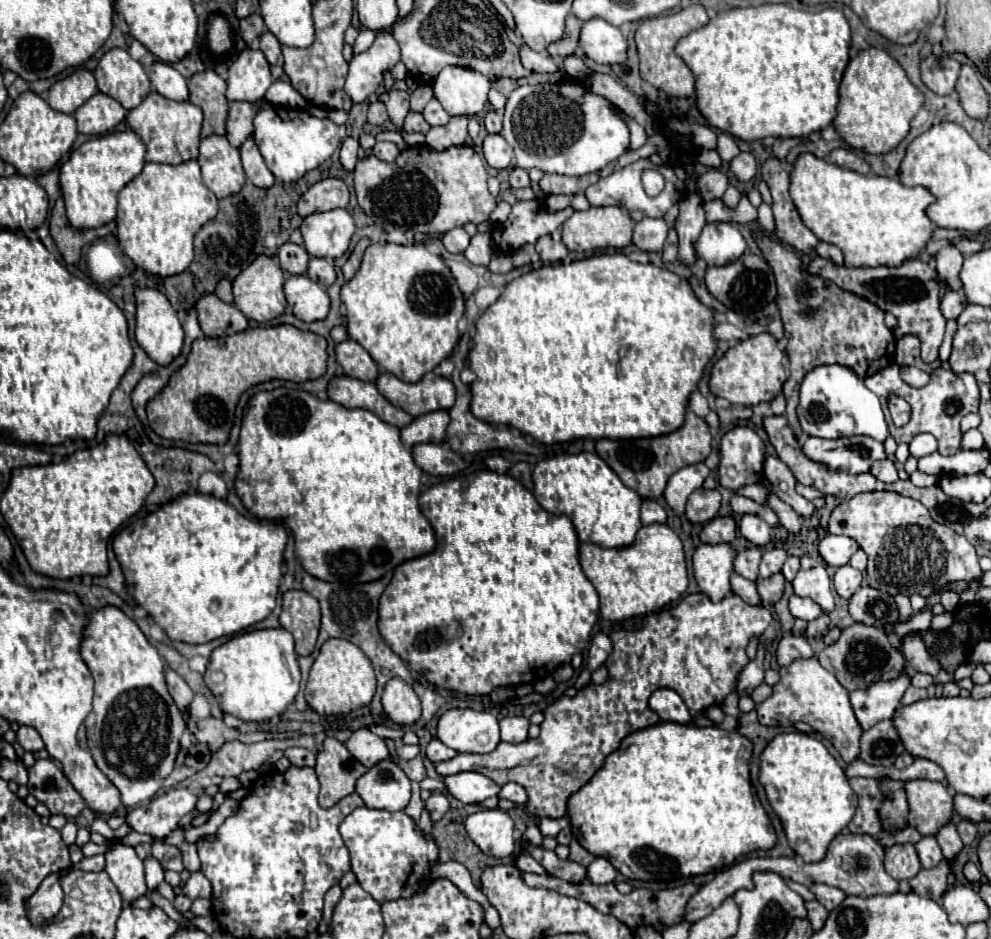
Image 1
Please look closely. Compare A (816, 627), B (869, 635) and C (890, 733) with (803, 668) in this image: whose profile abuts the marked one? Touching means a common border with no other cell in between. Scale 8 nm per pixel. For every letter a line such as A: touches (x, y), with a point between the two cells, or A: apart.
A: apart
B: touches (833, 674)
C: touches (859, 745)

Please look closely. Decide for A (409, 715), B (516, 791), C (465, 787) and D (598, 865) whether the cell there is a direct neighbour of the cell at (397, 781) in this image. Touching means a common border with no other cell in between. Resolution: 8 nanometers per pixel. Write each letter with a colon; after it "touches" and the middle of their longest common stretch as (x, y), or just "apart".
A: apart
B: apart
C: apart
D: apart

